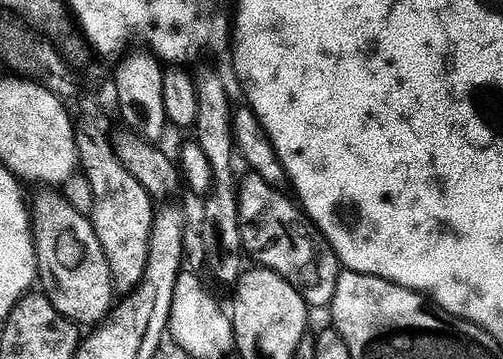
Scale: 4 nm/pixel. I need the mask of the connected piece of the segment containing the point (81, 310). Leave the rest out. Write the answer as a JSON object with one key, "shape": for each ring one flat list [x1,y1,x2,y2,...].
{"shape":[[41,190,37,200,31,203,31,230,39,275,50,287,49,300,61,315,78,325,100,324,115,306,115,292,109,262,99,245,92,218,81,215,75,205,65,200,60,190]]}

